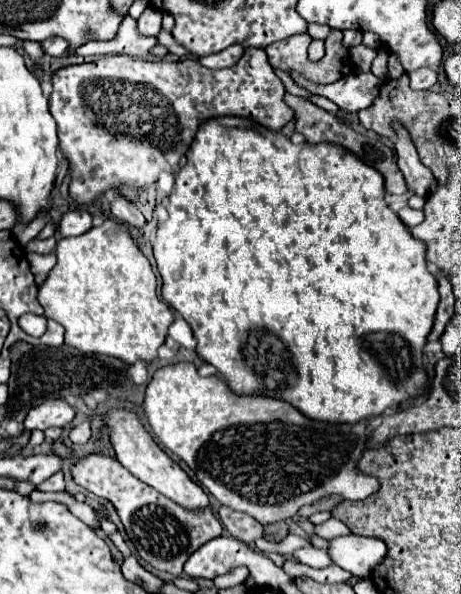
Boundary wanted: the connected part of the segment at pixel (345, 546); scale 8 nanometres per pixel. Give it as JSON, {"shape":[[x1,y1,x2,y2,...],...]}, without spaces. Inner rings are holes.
{"shape":[[342,536,330,540,328,554,340,568,348,570,356,578,368,578,372,570,386,556,388,546,380,538,364,538,364,536]]}

